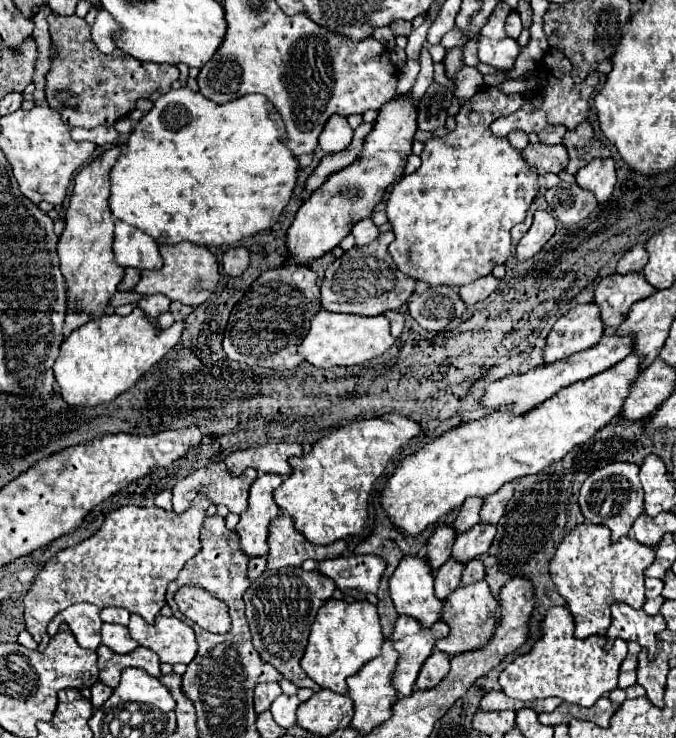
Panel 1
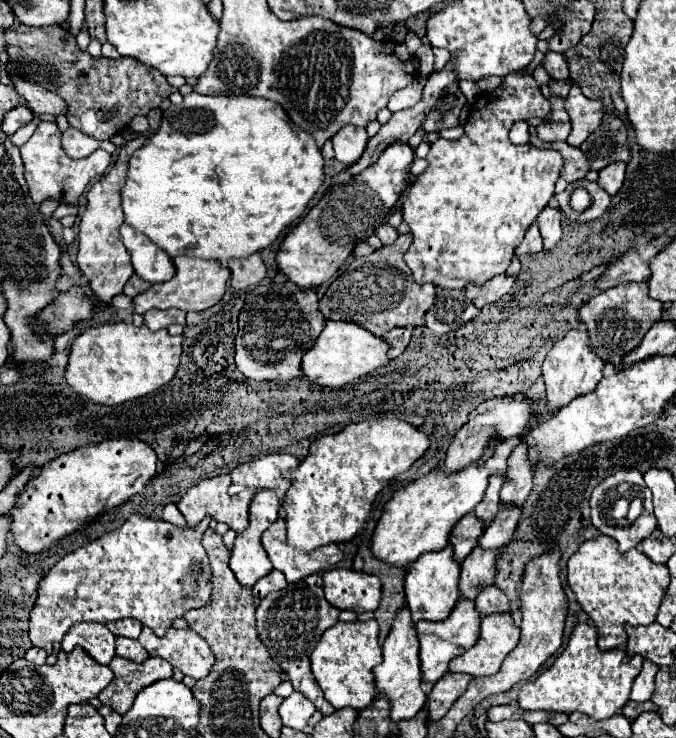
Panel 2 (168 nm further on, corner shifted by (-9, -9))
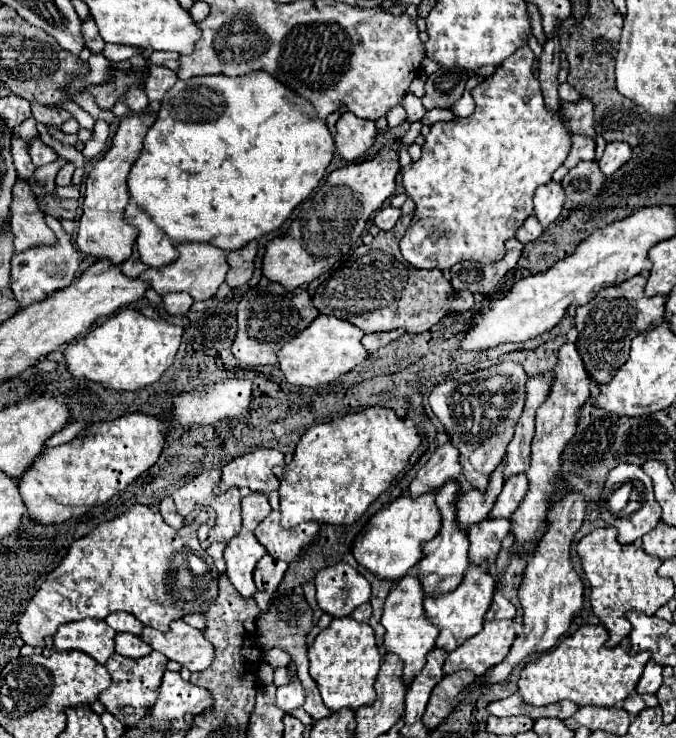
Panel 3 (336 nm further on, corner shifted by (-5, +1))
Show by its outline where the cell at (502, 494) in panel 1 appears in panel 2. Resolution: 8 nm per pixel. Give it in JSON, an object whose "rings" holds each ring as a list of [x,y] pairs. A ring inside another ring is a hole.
{"rings":[[[528,431],[520,435],[520,445],[514,447],[512,455],[508,457],[508,483],[504,483],[500,491],[502,503],[522,505],[530,495],[534,465],[528,463],[528,445],[524,443],[526,433]]]}

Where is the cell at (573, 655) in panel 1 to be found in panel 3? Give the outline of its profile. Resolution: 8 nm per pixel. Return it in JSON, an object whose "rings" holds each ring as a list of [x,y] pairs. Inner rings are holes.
{"rings":[[[582,625],[550,653],[530,661],[518,679],[518,691],[530,705],[548,705],[570,699],[576,705],[618,707],[636,687],[648,653],[628,655],[626,647],[606,647],[608,632],[603,625]]]}

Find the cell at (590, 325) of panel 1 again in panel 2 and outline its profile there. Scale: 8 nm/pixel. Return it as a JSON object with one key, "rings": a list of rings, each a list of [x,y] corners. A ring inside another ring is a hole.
{"rings":[[[568,331],[564,339],[554,343],[550,353],[546,355],[546,361],[542,365],[542,377],[546,383],[546,399],[548,399],[548,413],[552,415],[560,407],[568,405],[578,395],[592,393],[596,385],[602,379],[604,363],[600,357],[594,355],[594,351],[588,347],[588,333],[586,331]]]}

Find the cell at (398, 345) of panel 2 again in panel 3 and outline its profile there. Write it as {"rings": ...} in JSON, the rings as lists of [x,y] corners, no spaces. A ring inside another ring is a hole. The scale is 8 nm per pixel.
{"rings":[[[394,329],[394,331],[384,331],[384,333],[368,333],[368,335],[364,337],[364,347],[366,347],[370,353],[374,353],[374,351],[386,347],[390,341],[394,341],[394,339],[398,339],[398,337],[400,337],[400,331],[398,331],[398,329]]]}

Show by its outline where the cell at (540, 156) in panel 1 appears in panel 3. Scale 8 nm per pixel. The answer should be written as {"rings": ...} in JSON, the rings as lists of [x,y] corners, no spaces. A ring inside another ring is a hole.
{"rings":[[[572,135],[572,147],[568,153],[568,159],[564,161],[564,165],[568,169],[576,167],[580,161],[594,161],[594,139],[590,137],[582,137],[582,135]]]}

